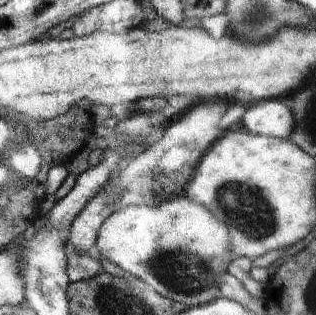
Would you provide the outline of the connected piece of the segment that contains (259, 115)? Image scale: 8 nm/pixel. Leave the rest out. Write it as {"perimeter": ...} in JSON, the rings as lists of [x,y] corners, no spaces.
{"perimeter":[[[263,100],[247,106],[243,114],[242,124],[251,134],[270,136],[285,140],[293,130],[293,114],[288,104],[281,100]]]}

